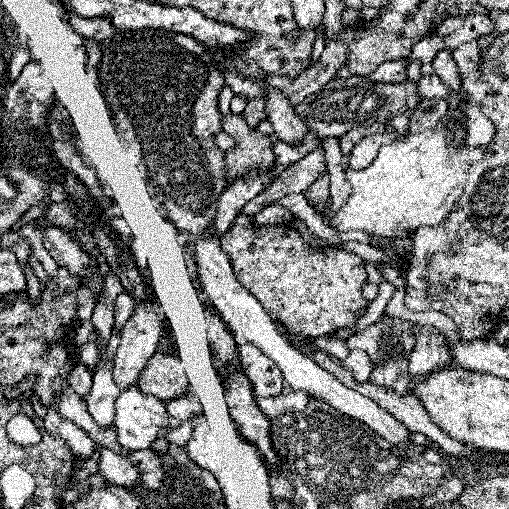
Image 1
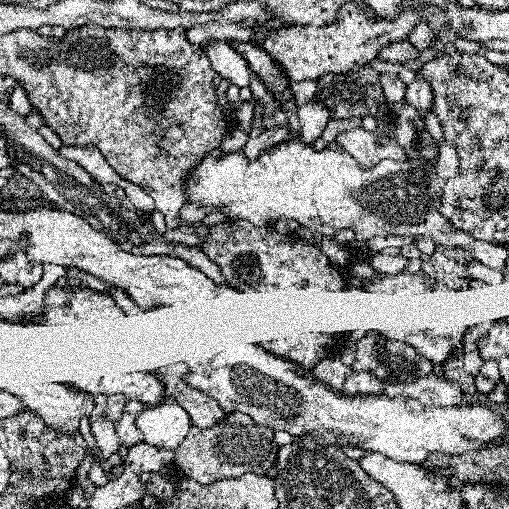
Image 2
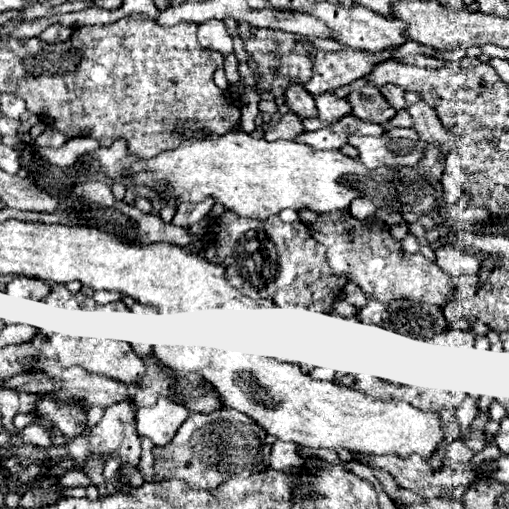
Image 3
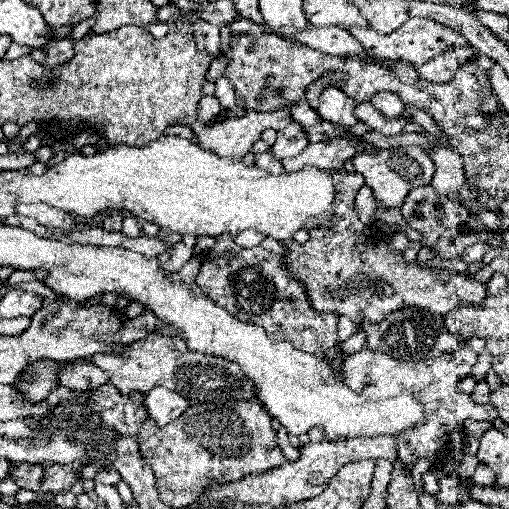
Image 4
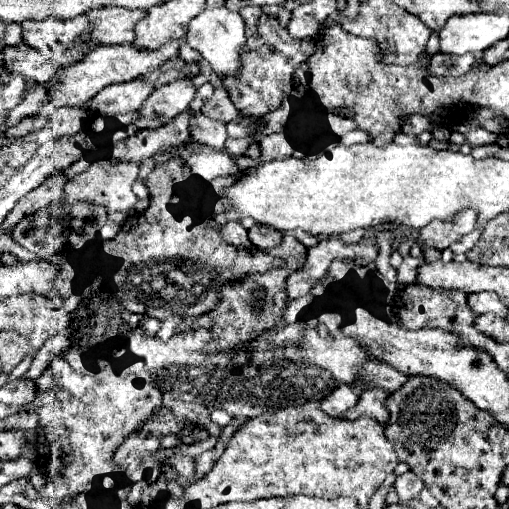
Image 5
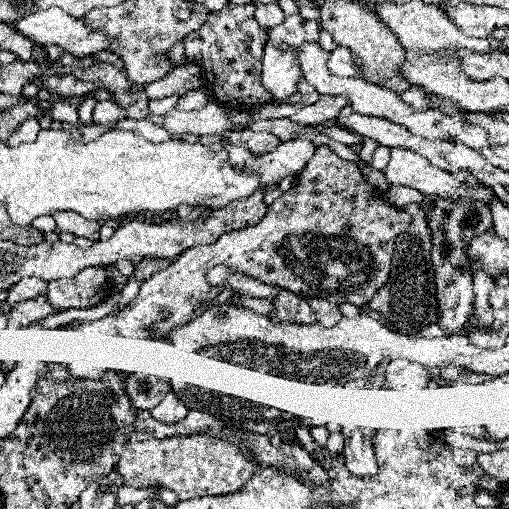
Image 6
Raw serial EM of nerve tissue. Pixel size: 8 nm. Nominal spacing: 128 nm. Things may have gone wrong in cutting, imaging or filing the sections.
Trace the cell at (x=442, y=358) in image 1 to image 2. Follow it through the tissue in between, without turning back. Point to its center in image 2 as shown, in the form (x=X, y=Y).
(x=434, y=333)

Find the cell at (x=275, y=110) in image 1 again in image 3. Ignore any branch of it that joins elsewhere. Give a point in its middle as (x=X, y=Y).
(x=213, y=36)

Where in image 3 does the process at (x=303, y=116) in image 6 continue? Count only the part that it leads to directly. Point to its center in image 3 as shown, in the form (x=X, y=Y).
(x=291, y=127)

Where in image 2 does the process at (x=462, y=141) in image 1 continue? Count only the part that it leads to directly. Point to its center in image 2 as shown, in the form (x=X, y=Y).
(x=323, y=191)

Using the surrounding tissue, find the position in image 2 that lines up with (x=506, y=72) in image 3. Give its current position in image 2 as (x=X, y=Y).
(x=503, y=66)

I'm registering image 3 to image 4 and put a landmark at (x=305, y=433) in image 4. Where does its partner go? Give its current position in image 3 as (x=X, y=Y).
(x=303, y=446)

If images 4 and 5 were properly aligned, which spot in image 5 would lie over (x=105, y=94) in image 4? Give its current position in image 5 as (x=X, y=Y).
(x=403, y=94)

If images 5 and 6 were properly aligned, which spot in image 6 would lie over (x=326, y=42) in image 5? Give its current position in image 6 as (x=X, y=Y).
(x=183, y=27)

